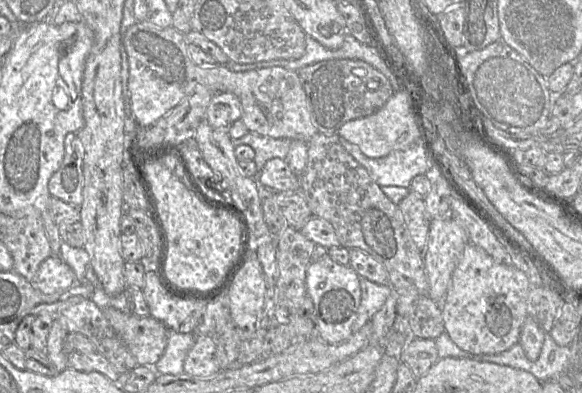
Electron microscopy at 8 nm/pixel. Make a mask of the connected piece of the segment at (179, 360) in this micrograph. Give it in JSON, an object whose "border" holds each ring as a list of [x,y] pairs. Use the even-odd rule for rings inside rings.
{"border":[[[169,331],[165,351],[154,365],[158,375],[179,375],[183,372],[185,358],[195,343],[197,334],[194,332],[178,333]]]}

